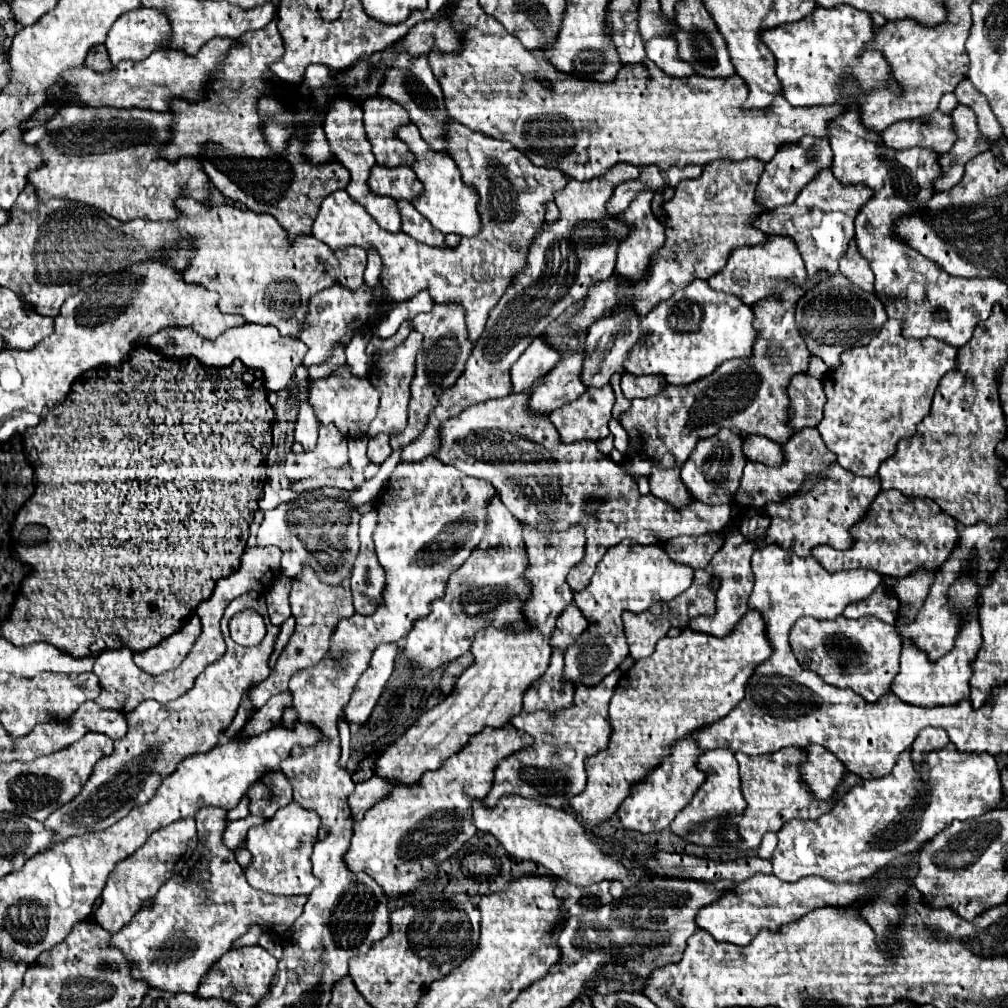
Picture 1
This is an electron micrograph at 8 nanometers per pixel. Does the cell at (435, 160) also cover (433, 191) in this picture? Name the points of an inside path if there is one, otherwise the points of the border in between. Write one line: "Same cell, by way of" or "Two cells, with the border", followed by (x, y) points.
Same cell, by way of (435, 176)

